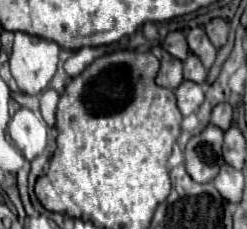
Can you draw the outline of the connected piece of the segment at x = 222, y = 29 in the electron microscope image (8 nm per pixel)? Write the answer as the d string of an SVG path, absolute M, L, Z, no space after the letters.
M214 18L206 24L206 34L216 48L222 48L228 40L228 24L222 18Z

